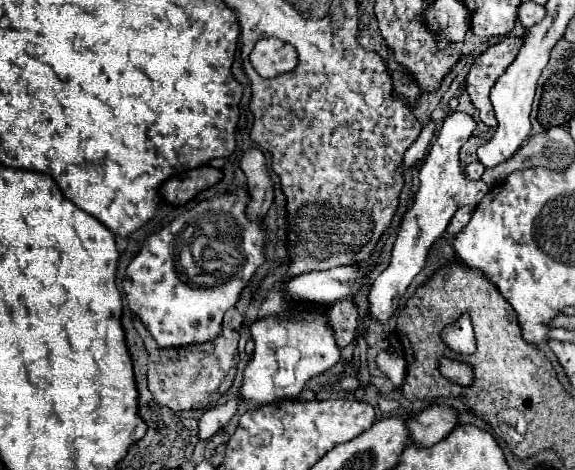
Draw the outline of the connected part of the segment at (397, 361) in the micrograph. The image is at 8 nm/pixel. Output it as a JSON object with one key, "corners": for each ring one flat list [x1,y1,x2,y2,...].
{"corners":[[385,349,377,355,377,365,391,379,393,385,401,387,403,377,405,377,405,361,401,353,391,353,391,349]]}

